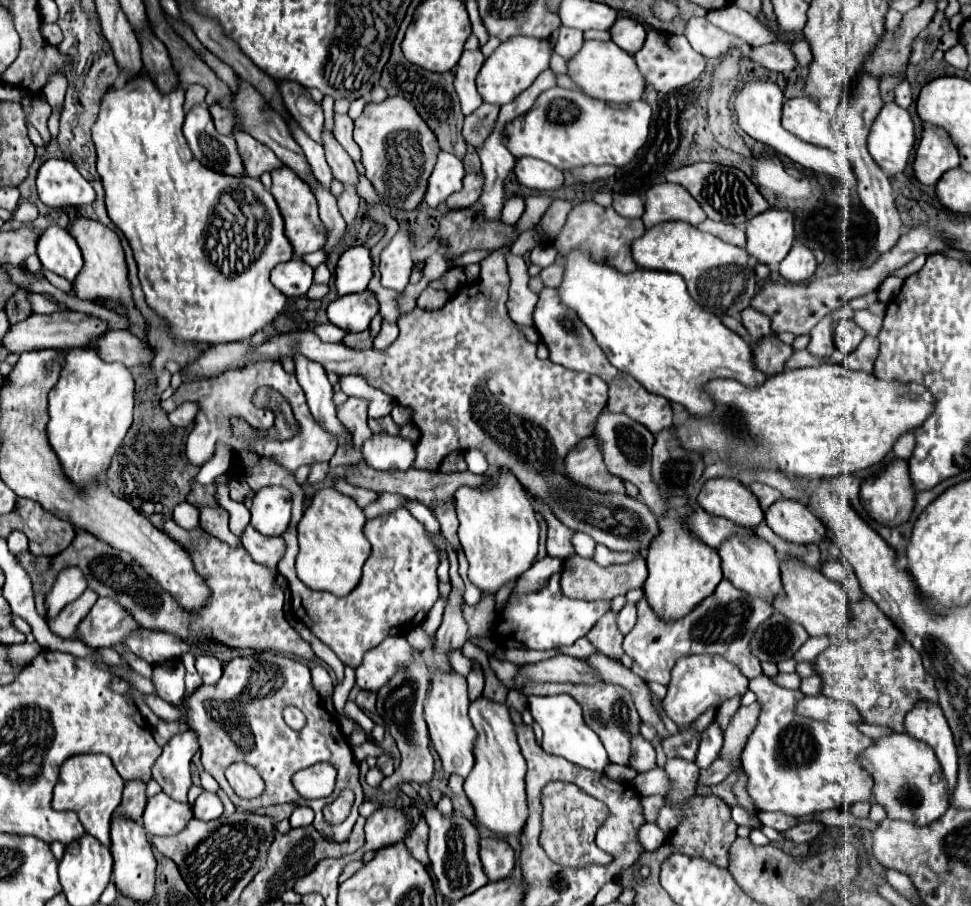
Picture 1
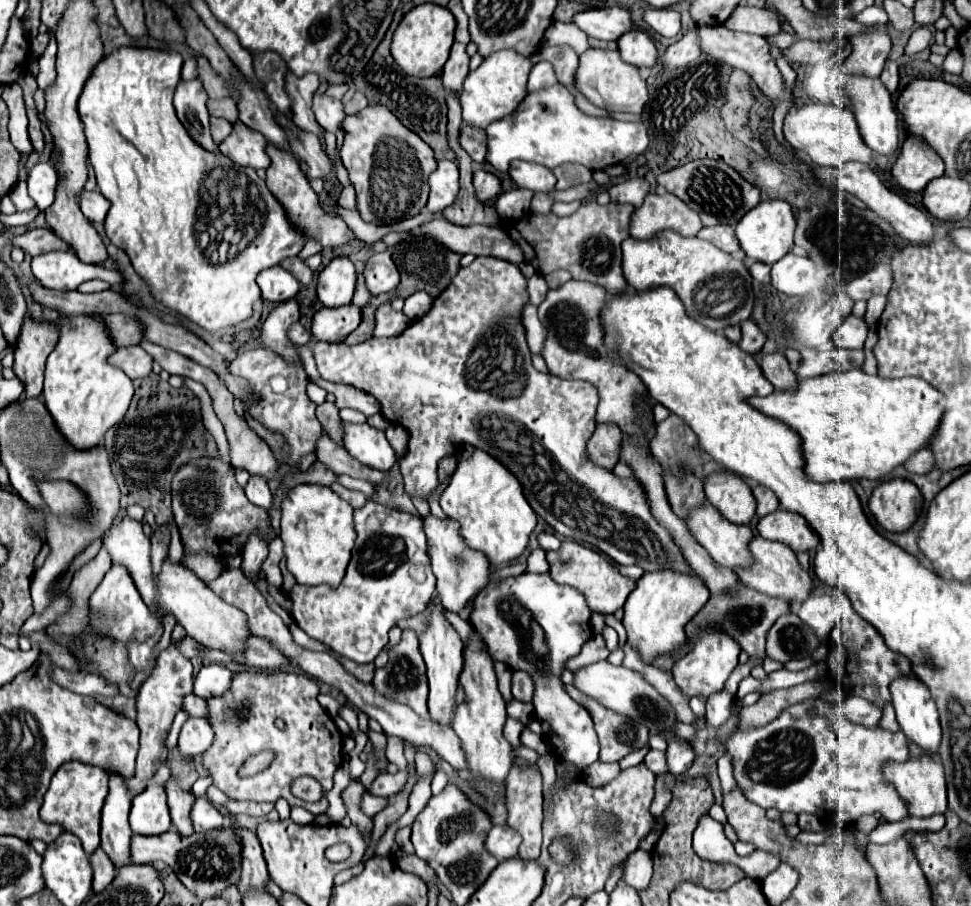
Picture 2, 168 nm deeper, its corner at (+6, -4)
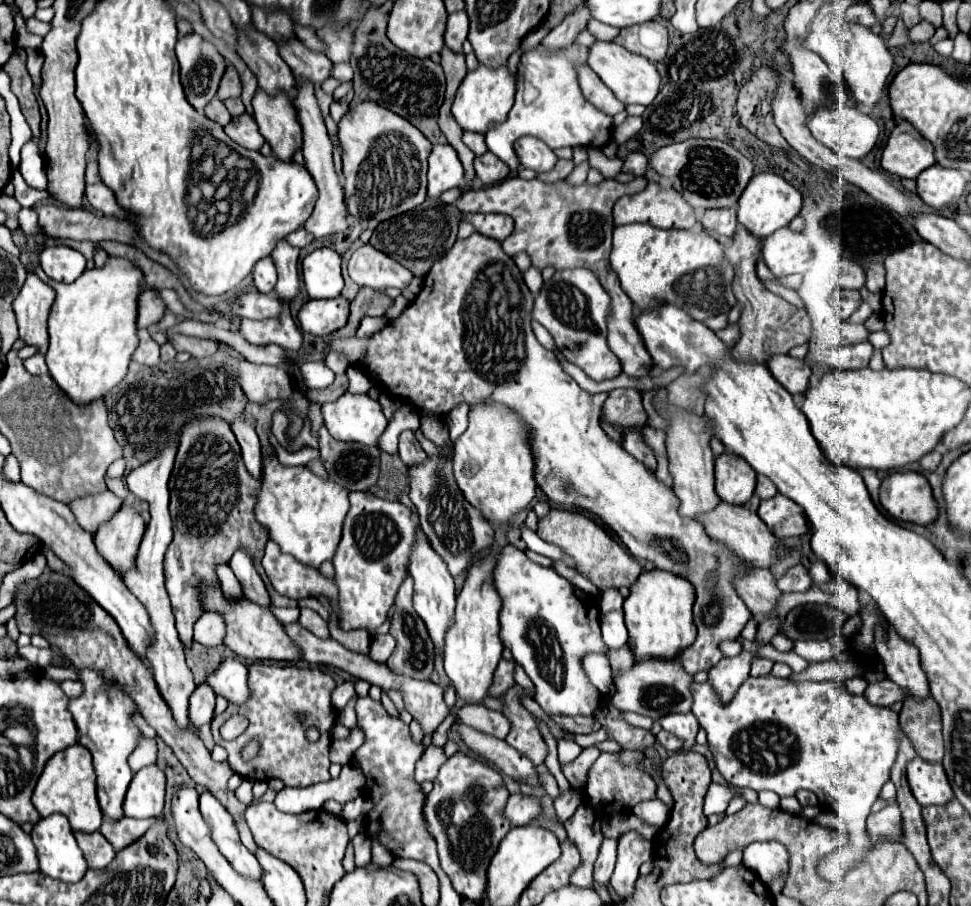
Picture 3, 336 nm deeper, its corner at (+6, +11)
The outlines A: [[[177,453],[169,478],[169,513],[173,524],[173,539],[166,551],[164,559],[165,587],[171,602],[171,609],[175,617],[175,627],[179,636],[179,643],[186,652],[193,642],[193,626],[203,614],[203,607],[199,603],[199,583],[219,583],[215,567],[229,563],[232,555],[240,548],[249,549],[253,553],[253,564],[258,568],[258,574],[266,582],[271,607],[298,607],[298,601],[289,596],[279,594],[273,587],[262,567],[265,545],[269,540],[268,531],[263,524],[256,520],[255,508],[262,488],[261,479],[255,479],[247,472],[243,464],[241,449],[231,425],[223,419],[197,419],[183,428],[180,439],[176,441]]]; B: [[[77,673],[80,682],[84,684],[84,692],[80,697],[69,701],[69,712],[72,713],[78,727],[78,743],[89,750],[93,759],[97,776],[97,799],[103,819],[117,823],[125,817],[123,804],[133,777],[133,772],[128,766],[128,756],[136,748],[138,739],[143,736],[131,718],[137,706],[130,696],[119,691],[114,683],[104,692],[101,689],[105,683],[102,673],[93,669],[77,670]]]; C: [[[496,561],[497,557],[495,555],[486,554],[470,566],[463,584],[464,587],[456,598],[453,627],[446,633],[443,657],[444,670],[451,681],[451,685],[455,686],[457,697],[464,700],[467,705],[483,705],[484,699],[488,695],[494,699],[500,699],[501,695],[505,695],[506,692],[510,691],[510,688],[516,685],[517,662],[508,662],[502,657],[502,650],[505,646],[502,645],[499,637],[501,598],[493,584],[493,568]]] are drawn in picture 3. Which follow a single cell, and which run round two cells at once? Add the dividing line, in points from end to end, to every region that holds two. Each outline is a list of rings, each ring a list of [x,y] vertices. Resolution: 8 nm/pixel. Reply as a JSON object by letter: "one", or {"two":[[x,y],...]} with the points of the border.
{"A":"one","B":"one","C":{"two":[[503,659],[493,671],[493,680],[489,694]]}}

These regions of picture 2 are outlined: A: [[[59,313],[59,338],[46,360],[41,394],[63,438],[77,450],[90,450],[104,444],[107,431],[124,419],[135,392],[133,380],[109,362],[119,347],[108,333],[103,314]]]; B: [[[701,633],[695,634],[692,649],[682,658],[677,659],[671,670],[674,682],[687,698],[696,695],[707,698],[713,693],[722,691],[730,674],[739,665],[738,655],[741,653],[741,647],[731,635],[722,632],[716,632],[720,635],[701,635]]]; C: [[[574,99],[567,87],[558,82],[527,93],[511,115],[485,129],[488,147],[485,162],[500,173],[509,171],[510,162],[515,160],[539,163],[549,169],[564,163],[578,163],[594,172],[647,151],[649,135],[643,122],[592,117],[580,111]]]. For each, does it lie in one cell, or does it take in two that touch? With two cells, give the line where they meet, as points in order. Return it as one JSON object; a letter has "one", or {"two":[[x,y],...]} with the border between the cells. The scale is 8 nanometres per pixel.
{"A":"one","B":"one","C":"one"}

